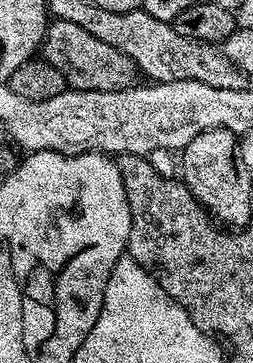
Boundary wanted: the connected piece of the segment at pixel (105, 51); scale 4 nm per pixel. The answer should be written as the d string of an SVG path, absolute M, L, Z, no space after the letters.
M52 18L48 22L41 55L53 69L61 69L68 88L77 91L123 91L137 83L135 63L129 61L121 49L105 45L101 37L93 37L93 33L81 29L81 25L73 25L73 21Z

